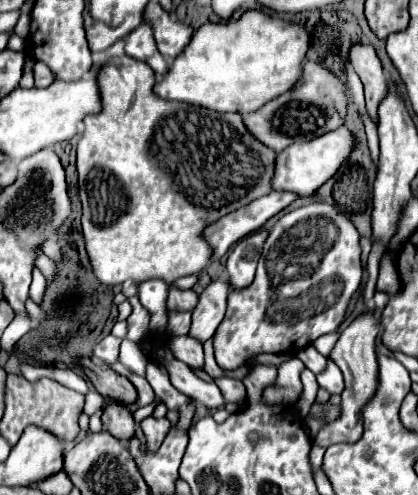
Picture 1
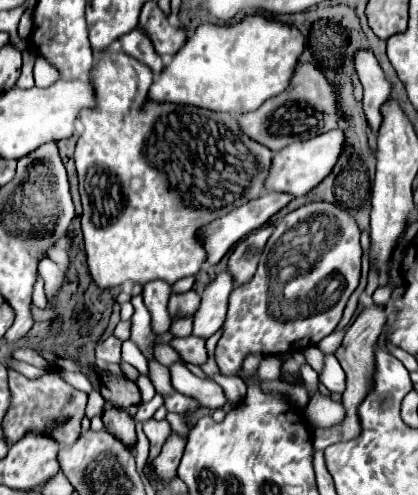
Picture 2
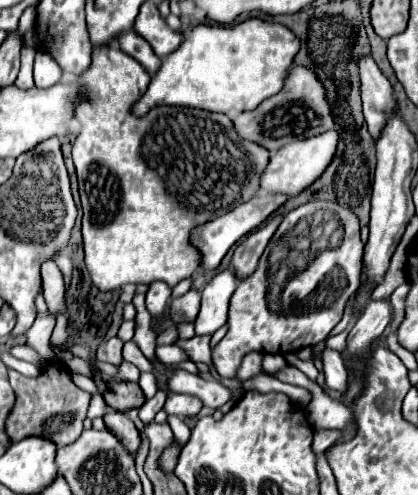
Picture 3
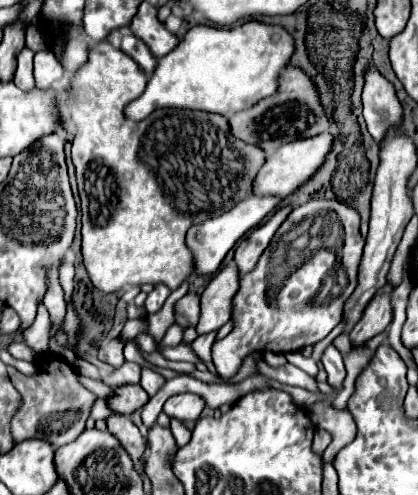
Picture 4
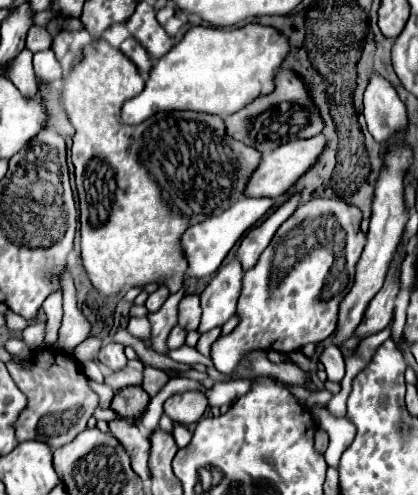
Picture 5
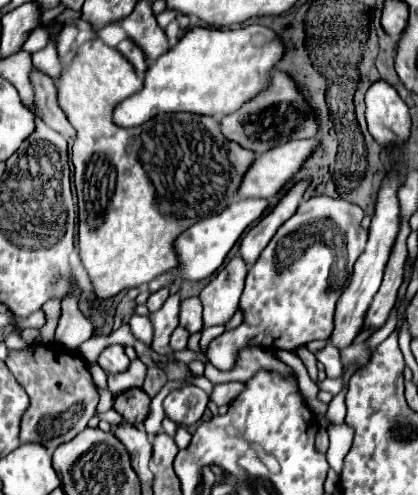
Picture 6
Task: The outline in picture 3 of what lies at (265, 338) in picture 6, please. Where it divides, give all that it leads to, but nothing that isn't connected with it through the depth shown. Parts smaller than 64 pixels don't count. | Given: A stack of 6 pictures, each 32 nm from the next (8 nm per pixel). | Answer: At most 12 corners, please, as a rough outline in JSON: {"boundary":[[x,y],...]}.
{"boundary":[[288,212],[240,280],[214,368],[322,342],[360,286],[360,220]]}

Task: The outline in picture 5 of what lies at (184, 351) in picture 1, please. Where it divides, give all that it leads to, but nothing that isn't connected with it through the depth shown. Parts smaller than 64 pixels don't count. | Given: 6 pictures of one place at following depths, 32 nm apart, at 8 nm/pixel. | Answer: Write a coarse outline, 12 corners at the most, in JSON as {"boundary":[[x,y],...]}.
{"boundary":[[222,328],[204,332],[198,340],[200,354],[208,356],[212,342],[222,334]]}

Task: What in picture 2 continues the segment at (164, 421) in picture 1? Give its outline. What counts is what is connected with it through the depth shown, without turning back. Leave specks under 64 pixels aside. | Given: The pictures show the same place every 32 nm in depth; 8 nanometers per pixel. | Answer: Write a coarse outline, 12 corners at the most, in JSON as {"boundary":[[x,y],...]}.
{"boundary":[[166,420],[144,422],[152,460],[160,454],[172,430]]}

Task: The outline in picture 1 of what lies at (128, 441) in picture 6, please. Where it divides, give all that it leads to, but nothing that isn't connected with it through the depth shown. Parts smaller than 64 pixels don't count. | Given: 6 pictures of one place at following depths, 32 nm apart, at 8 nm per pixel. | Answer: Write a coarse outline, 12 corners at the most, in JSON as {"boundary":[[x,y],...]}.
{"boundary":[[108,402],[102,422],[114,438],[134,438],[128,408]]}

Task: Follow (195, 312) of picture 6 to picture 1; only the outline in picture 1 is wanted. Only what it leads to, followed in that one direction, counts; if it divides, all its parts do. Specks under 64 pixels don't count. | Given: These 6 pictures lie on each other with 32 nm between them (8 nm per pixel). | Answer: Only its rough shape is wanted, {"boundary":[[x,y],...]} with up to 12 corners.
{"boundary":[[170,286],[170,312],[192,312],[198,304],[194,290]]}

